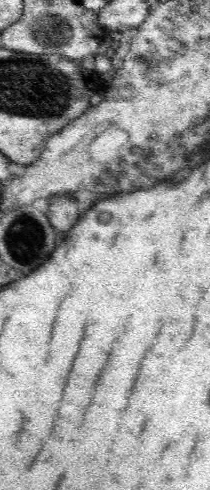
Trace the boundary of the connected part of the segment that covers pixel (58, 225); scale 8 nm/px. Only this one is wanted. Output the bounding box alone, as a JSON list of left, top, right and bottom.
[40,193,82,236]

